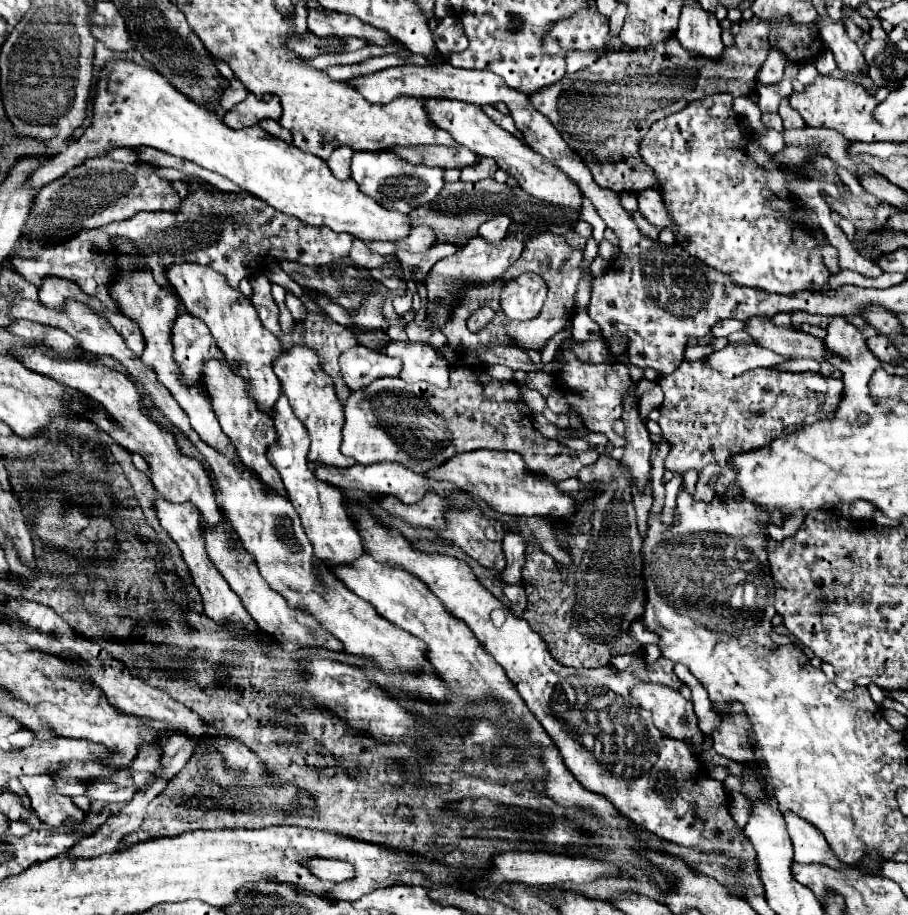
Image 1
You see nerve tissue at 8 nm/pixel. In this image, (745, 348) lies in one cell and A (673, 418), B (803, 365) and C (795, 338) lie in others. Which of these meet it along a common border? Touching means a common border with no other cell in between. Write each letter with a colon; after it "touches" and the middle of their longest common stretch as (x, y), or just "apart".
A: touches (742, 372)
B: touches (780, 363)
C: touches (771, 350)

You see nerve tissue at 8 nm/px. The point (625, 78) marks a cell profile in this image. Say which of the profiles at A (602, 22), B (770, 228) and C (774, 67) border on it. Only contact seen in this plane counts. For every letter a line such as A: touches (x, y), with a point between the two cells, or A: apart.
A: touches (612, 51)
B: touches (665, 117)
C: touches (763, 63)

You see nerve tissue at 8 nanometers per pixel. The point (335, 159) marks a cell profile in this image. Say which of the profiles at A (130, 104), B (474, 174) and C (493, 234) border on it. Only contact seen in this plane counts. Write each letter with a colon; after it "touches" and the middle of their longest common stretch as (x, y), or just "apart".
A: touches (334, 175)
B: apart
C: apart

